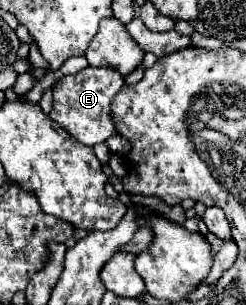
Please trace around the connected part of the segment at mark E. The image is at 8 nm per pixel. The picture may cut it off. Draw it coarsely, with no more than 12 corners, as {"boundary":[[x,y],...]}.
{"boundary":[[88,66],[54,86],[50,118],[84,146],[116,134],[124,78]]}

